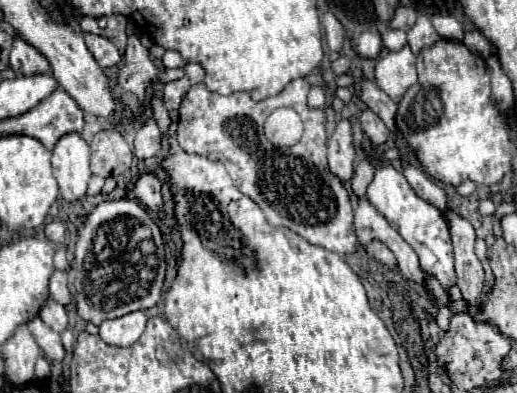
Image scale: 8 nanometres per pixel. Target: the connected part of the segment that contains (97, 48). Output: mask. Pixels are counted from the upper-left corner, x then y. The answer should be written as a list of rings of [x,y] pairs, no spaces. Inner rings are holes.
[[[84,34],[84,42],[86,42],[88,50],[92,52],[92,56],[96,58],[96,62],[98,62],[102,68],[120,64],[122,56],[118,54],[116,46],[114,46],[108,38],[98,36],[98,34]]]

